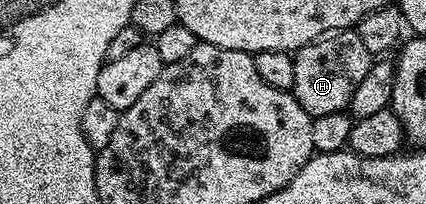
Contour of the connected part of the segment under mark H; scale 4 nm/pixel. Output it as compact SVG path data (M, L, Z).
M340 30L309 42L294 53L291 92L312 118L344 111L353 98L353 90L361 86L361 78L369 74L373 57L354 30Z

